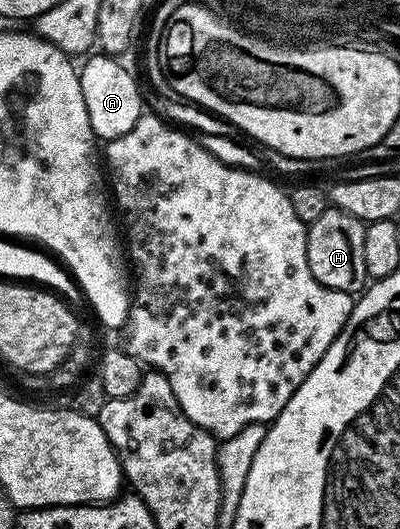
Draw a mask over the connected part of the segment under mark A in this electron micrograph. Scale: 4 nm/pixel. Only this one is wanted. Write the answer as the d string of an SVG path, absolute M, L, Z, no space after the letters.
M95 52L87 60L79 70L79 83L81 96L85 96L85 108L89 112L91 130L99 140L125 136L125 132L135 127L145 110L143 98L139 95L139 86L135 83L134 76L119 63L122 61L118 57Z

